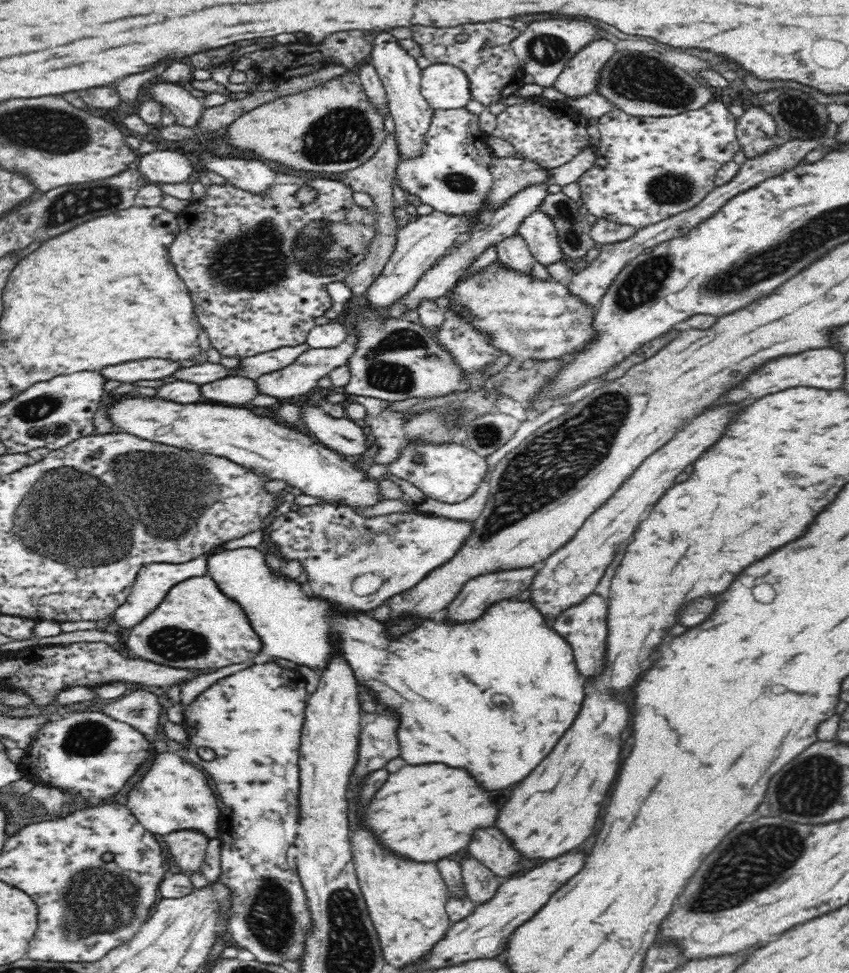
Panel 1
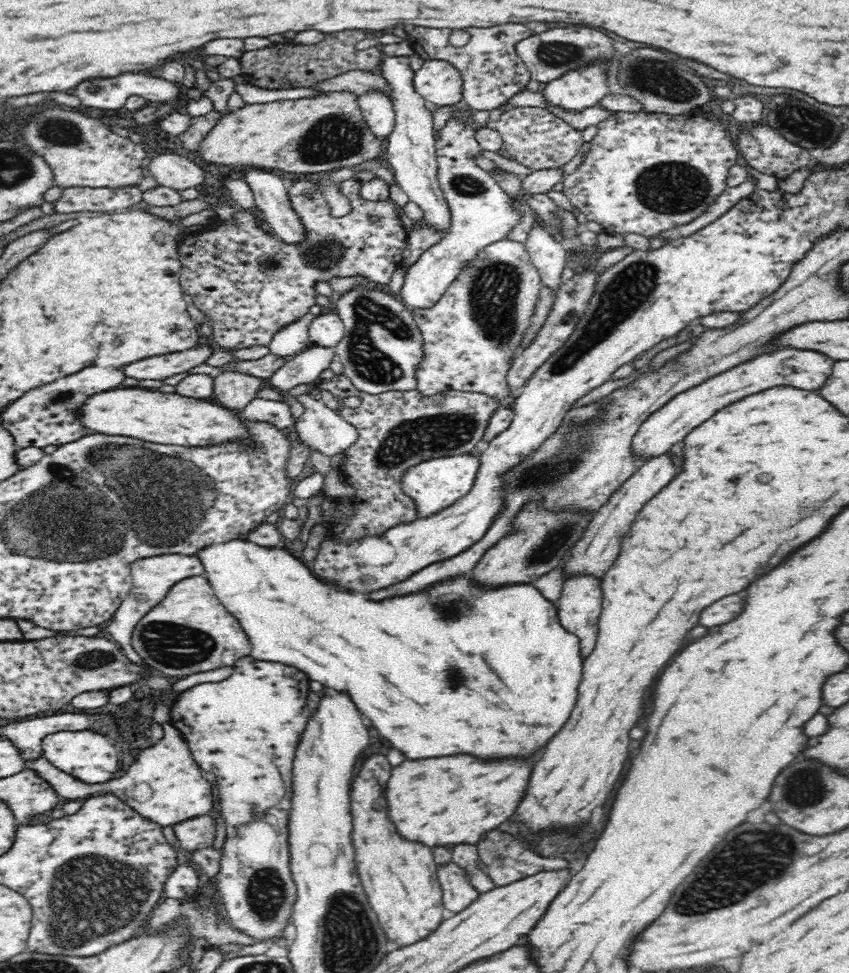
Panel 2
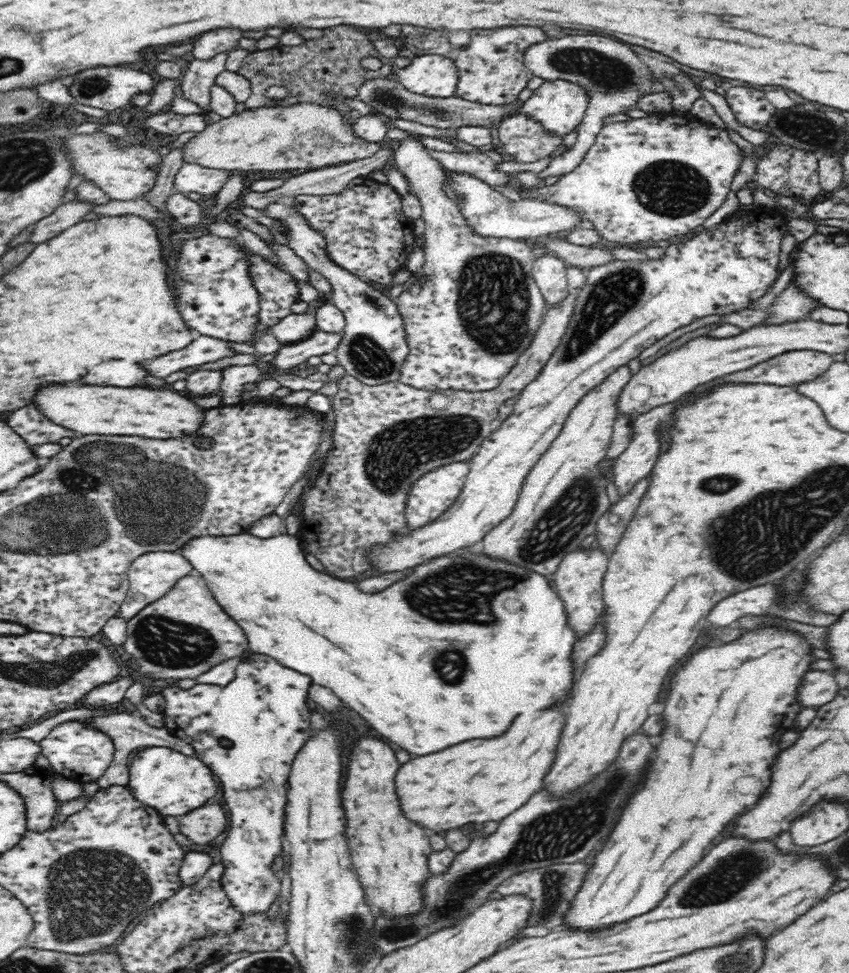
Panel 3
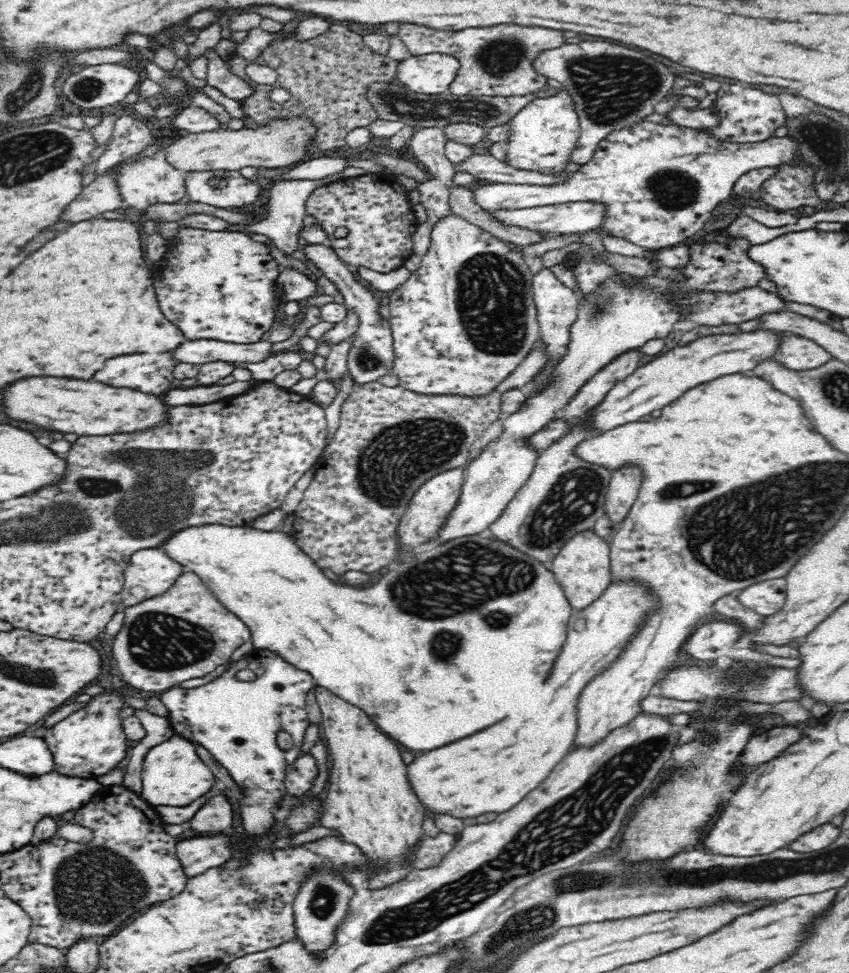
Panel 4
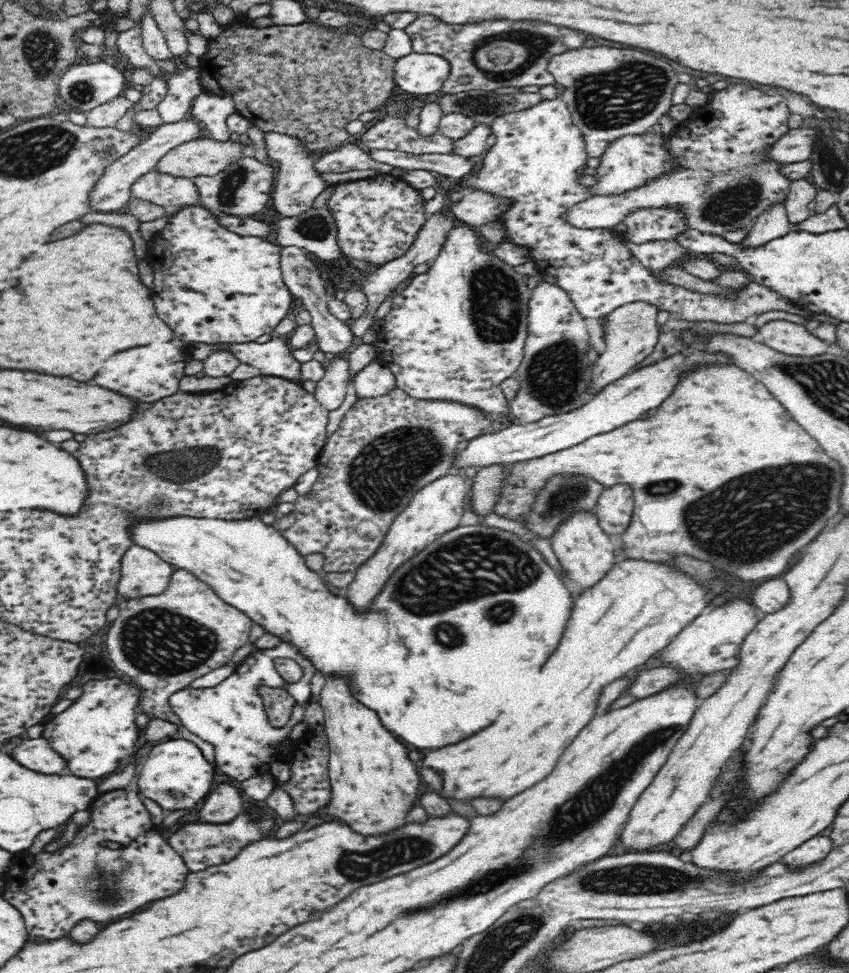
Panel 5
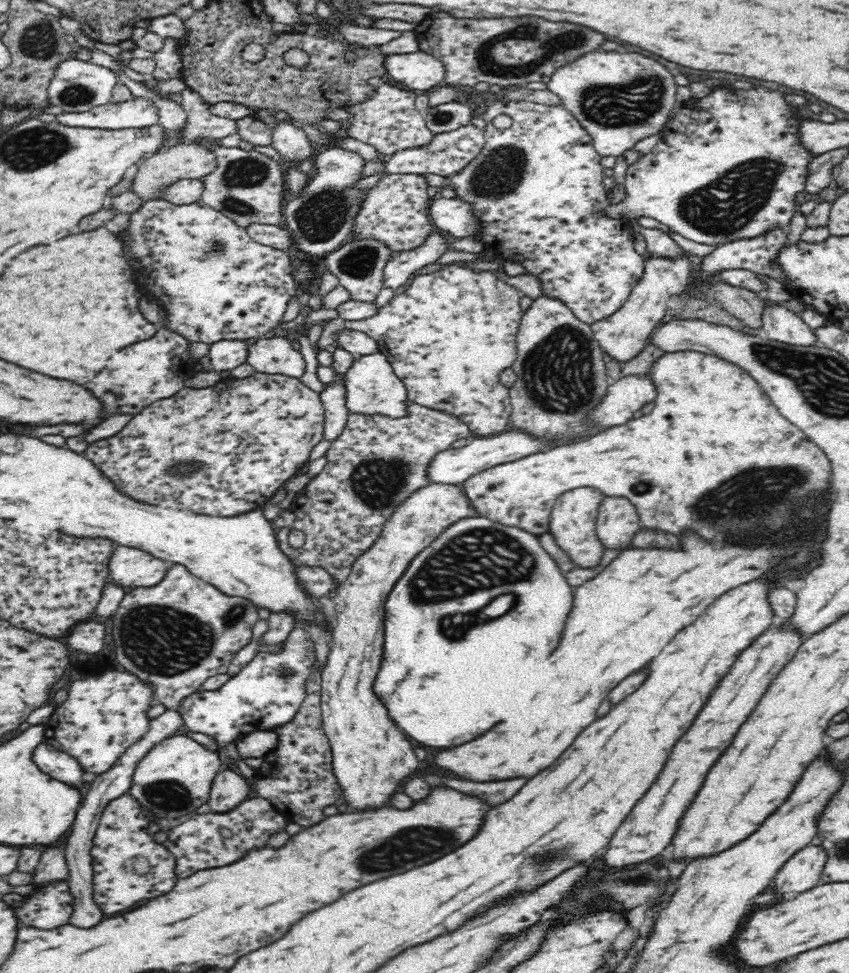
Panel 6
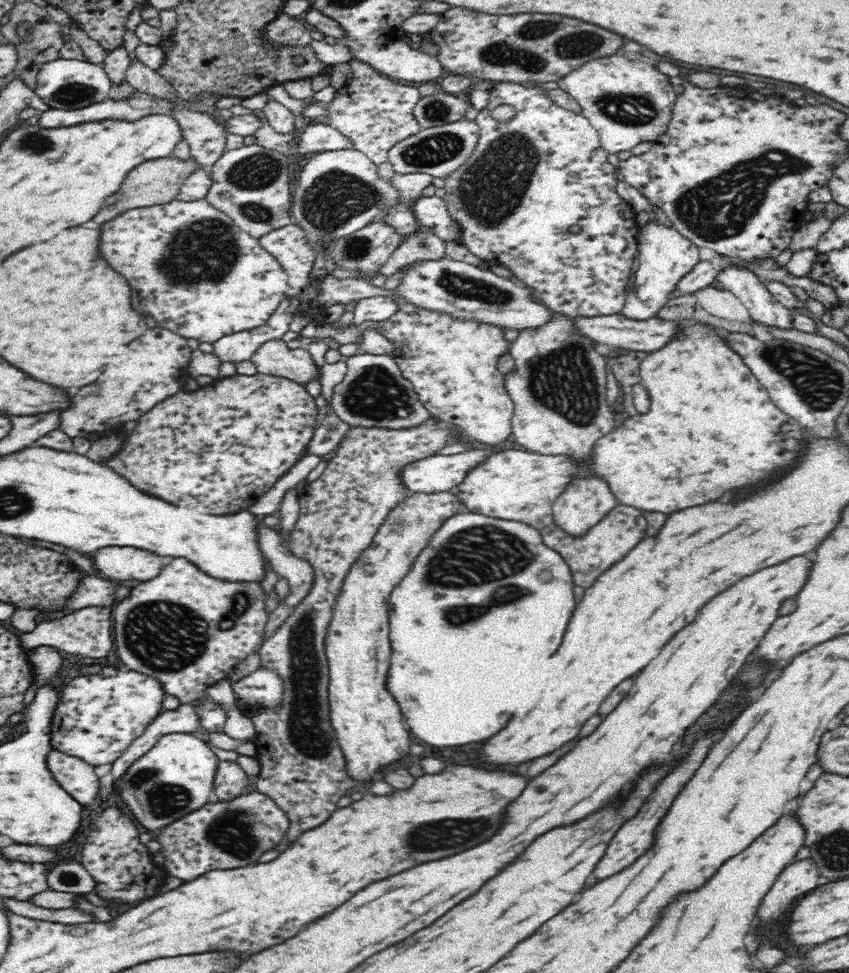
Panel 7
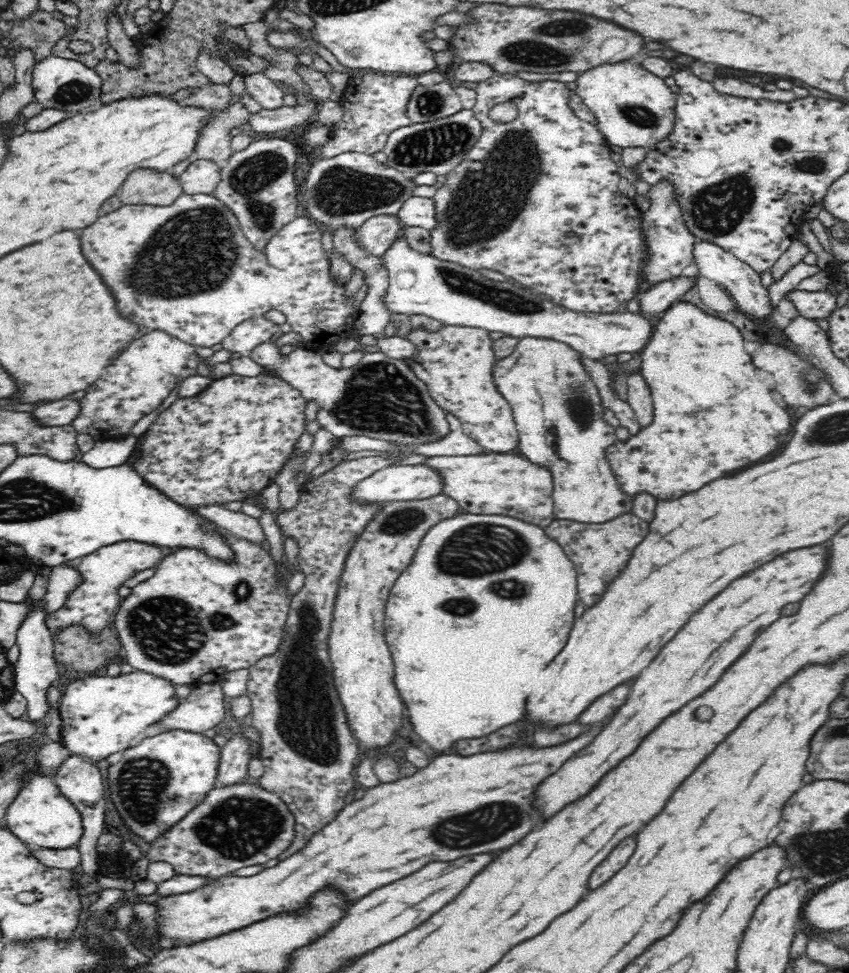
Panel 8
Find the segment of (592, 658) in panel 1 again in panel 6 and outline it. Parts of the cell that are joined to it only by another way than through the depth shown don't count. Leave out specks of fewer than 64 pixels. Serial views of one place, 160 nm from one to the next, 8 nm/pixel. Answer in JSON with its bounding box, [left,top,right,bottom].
[549,486,605,568]

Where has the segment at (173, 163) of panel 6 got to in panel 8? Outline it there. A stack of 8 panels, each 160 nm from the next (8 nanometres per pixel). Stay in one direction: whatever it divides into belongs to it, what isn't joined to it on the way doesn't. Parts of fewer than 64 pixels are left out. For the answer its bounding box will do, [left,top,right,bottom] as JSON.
[118,169,183,206]

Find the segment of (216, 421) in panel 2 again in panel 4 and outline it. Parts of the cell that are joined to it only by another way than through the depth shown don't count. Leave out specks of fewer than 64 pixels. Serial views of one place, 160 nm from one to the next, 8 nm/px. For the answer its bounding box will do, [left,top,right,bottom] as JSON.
[2,378,166,436]

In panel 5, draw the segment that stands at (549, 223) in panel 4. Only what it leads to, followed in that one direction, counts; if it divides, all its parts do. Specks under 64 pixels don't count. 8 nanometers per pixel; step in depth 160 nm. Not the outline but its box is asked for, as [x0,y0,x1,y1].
[565,84,792,236]

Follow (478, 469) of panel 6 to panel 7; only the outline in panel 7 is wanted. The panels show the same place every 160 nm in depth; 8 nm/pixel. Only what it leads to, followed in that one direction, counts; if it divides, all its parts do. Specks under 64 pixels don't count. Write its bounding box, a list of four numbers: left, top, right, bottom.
[398,449,492,496]

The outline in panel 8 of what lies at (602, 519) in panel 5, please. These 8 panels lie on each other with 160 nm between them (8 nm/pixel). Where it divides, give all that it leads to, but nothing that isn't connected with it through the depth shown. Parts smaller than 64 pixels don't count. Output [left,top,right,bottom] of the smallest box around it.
[543,513,647,608]

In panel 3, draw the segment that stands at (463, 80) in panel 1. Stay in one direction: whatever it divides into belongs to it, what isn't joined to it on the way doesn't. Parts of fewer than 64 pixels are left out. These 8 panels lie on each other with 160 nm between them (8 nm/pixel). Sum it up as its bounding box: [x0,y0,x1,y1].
[393,54,459,97]

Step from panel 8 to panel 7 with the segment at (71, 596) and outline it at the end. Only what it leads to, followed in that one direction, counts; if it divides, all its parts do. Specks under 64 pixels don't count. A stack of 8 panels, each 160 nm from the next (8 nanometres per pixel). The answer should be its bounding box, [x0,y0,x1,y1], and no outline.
[20,546,172,662]

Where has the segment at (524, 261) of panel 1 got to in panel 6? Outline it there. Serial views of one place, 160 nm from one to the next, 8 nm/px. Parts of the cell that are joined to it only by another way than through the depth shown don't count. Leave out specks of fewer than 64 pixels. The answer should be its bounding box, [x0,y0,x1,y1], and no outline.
[319,266,523,437]

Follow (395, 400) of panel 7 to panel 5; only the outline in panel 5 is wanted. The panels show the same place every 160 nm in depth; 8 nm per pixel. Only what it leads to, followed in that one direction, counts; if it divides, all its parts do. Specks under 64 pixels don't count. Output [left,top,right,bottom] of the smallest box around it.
[351,357,397,400]

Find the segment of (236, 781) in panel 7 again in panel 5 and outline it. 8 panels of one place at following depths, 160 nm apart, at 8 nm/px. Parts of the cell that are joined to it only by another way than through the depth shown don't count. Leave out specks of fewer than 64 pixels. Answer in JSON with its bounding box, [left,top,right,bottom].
[199,781,244,822]

